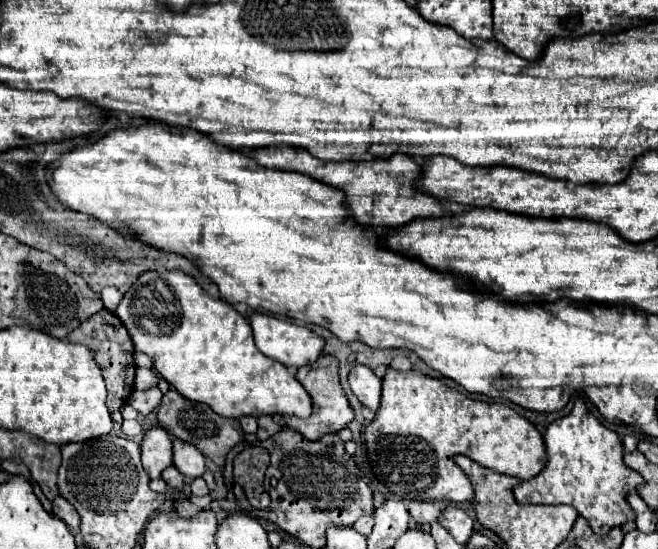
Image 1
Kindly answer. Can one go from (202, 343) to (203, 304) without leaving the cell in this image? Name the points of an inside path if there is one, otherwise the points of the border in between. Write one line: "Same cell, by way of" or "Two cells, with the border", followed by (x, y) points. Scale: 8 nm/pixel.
Same cell, by way of (199, 339), (207, 329), (204, 311)

